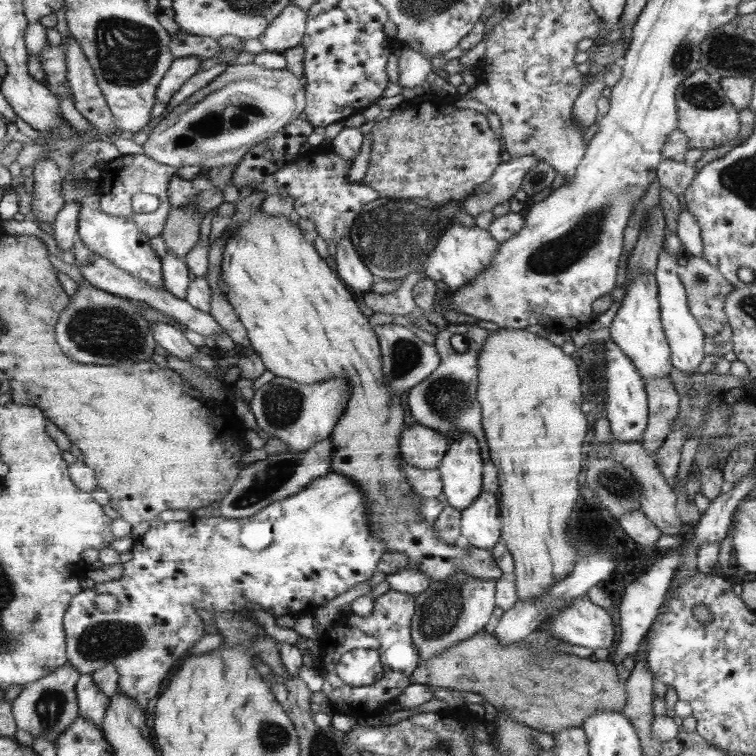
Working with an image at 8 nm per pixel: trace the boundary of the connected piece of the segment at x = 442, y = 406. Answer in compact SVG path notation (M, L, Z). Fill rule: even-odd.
M448 322L444 329L438 329L438 332L435 334L434 344L438 349L441 363L426 380L422 380L421 383L408 389L405 395L406 409L410 412L409 416L414 418L413 422L437 430L449 440L458 438L461 433L473 434L477 438L485 458L488 457L489 446L483 432L481 403L477 401L477 386L480 384L480 363L478 362L478 357L481 354L482 345L485 344L486 339L489 337L489 333L488 329L481 328L477 324L467 325L466 323L453 324ZM454 334L462 334L464 336L468 344L468 348L464 353L456 351L450 345L450 338Z

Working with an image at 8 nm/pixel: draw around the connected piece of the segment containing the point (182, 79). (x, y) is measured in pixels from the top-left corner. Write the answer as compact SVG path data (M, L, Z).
M176 58L173 67L162 78L160 88L157 89L158 102L168 104L186 81L201 73L202 62L200 58Z

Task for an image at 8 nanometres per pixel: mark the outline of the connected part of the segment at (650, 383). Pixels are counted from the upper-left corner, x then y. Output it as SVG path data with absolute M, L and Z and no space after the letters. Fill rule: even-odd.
M670 376L649 378L645 381L645 389L648 391L649 422L641 440L642 446L654 457L671 432L672 423L680 410L681 398Z

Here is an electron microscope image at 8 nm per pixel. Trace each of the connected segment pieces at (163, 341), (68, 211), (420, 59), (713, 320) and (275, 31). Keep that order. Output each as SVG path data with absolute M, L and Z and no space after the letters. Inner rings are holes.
M152 321L154 338L162 348L170 352L172 356L190 362L192 356L200 351L197 346L190 343L182 331L164 323L163 321Z
M66 202L53 220L53 237L55 238L58 248L61 248L64 252L73 250L73 246L78 241L78 238L80 238L80 235L77 233L77 214L79 210L80 207L77 202Z
M402 44L402 54L398 60L400 78L399 85L402 88L416 88L426 82L428 74L432 73L432 65L421 52L410 49L410 44Z
M688 256L689 260L681 269L681 282L685 284L688 292L689 309L694 318L701 323L705 331L705 349L709 354L724 356L733 350L733 332L729 325L728 315L725 311L727 296L735 289L718 270L717 266L710 264L702 257Z
M291 2L268 26L265 35L258 40L264 44L266 51L284 54L288 48L301 44L308 29L308 15Z

